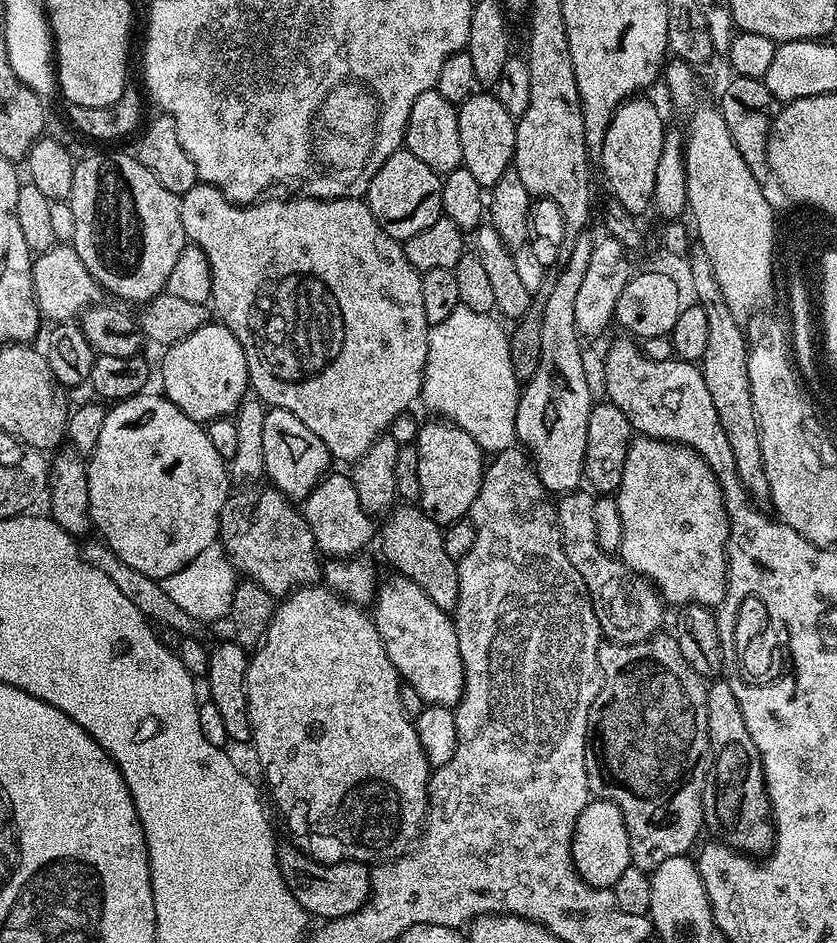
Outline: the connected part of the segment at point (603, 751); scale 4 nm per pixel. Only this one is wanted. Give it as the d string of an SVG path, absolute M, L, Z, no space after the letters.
M657 634L649 637L648 640L639 641L636 644L618 644L613 642L601 643L598 650L598 662L600 663L600 695L598 703L588 711L588 749L586 750L586 774L588 775L588 790L593 797L601 800L614 802L618 810L622 810L622 818L626 822L630 850L632 851L631 867L641 868L643 872L653 873L662 862L666 862L675 856L682 856L691 853L697 847L696 839L704 828L704 805L696 802L692 804L692 796L688 791L700 772L700 759L705 759L710 745L708 743L708 723L706 722L706 694L708 689L702 677L696 673L682 658L682 650L678 646L675 635Z

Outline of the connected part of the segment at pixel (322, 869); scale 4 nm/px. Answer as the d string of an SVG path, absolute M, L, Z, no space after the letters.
M296 846L281 847L278 855L282 878L309 917L320 916L321 921L336 920L340 916L354 914L368 901L368 895L372 892L372 877L367 863L343 860L341 864L319 864Z

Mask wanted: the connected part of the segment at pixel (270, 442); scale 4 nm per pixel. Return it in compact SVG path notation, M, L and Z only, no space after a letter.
M269 407L263 423L264 473L267 483L293 502L302 502L329 471L330 457L322 438L308 429L290 410Z

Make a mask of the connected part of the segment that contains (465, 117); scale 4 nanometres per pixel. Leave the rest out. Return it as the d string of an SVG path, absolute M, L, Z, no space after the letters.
M477 90L473 92L466 103L458 108L458 135L462 142L462 167L470 170L481 188L491 190L502 178L502 174L510 171L516 155L516 121L498 102L498 98L491 91Z

